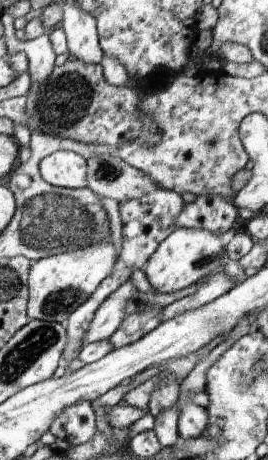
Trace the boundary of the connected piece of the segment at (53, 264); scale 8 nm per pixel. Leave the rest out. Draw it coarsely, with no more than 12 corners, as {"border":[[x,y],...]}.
{"border":[[103,243],[33,262],[29,320],[65,326],[117,259]]}

